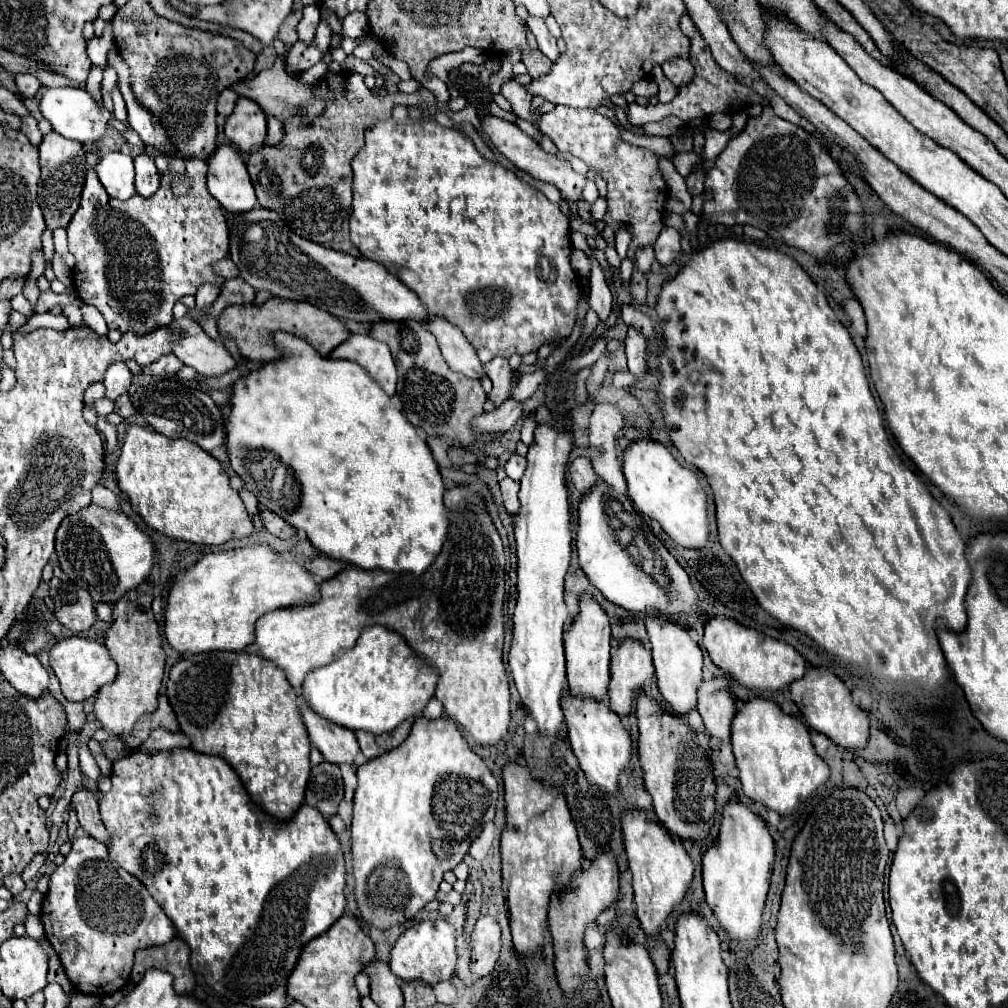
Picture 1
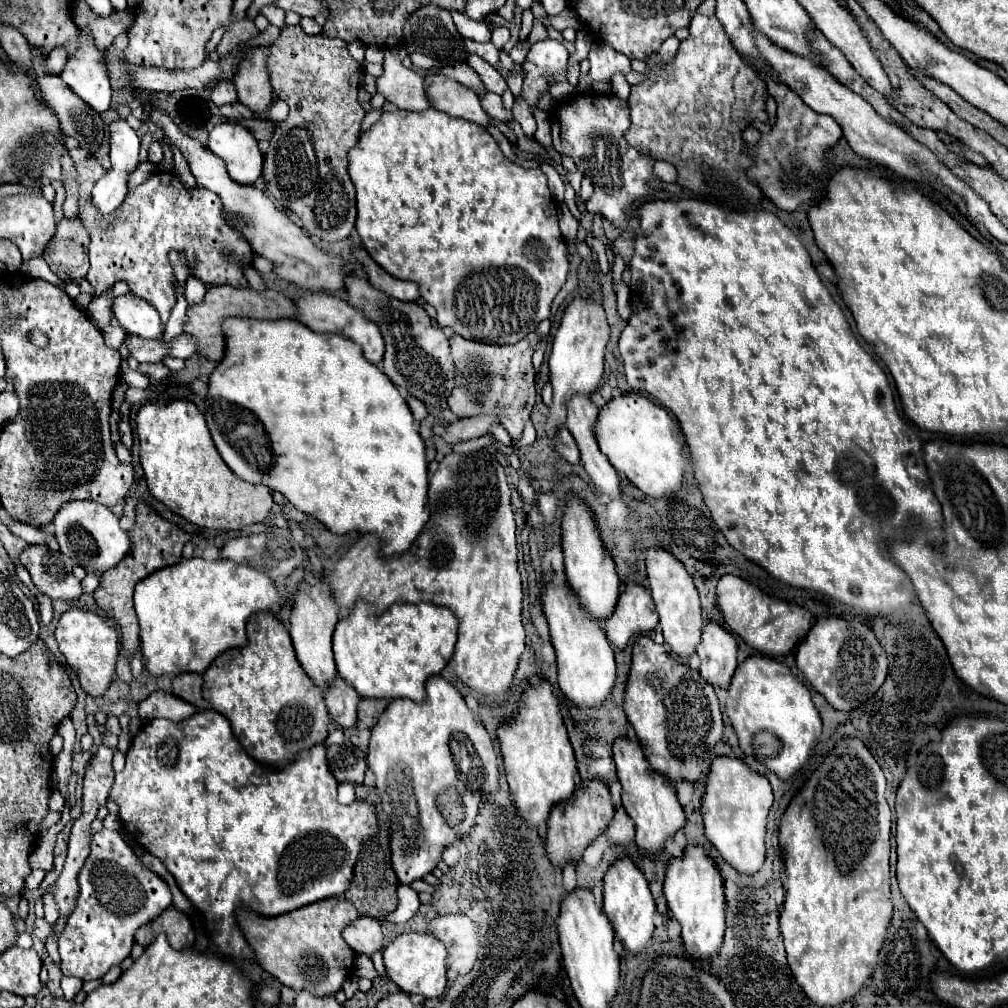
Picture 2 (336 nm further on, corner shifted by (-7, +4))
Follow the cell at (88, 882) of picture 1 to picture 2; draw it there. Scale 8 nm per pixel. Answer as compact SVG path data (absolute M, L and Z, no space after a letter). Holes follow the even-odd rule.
M103 828L91 836L91 854L85 860L85 866L79 874L79 900L75 910L69 916L65 930L59 934L59 954L61 954L61 972L65 976L77 976L81 980L103 978L109 968L119 966L133 948L137 928L155 920L165 908L171 906L169 886L151 870L147 870L133 850L123 842L117 830Z

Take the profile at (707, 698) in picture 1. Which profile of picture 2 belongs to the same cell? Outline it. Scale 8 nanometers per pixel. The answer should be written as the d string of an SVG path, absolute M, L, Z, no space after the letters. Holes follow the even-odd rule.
M707 622L697 646L701 658L701 676L713 688L729 688L737 670L737 642L735 638L715 622Z

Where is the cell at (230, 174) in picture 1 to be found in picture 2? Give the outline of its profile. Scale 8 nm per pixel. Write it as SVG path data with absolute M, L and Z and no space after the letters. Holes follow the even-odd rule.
M223 122L209 132L209 150L219 156L231 180L243 186L253 186L261 178L263 154L247 128L241 124Z

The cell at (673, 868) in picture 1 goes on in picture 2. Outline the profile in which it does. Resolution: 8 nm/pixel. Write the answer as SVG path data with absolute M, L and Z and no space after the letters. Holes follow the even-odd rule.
M617 738L613 744L613 758L617 764L617 776L623 786L623 808L627 810L629 818L635 822L637 830L637 846L647 856L657 856L669 838L673 838L685 826L685 814L681 804L677 802L677 794L673 786L657 772L653 772L641 752L637 742L627 738Z

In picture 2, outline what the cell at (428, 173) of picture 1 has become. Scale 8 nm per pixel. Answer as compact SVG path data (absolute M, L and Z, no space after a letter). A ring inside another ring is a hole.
M425 110L425 112L383 112L383 116L361 134L355 148L349 150L349 174L357 188L357 234L361 238L363 248L371 254L371 258L385 268L391 276L399 280L413 280L419 284L421 298L431 304L437 310L437 322L441 328L453 328L455 334L483 342L483 344L515 344L527 334L531 334L537 324L545 318L549 318L553 298L569 278L569 260L567 260L567 246L559 232L557 224L557 202L553 200L547 178L539 168L525 170L519 164L513 164L503 156L493 136L473 124L465 122L461 118L453 118L439 110Z

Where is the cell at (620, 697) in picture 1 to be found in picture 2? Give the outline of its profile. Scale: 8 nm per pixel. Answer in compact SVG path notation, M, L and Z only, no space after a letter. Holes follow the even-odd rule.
M627 582L613 616L605 622L605 634L617 652L625 650L631 638L655 630L657 624L659 616L649 590L635 582Z

